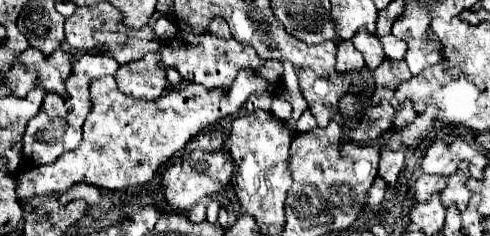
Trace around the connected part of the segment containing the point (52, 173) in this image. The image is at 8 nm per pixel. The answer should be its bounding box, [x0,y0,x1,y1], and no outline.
[16,71,278,201]

